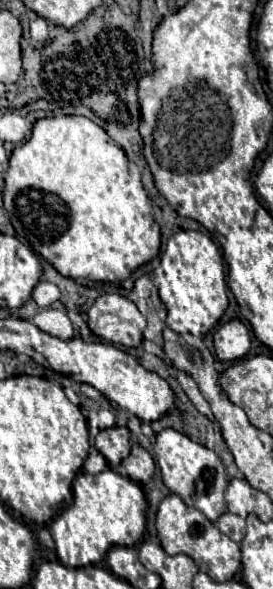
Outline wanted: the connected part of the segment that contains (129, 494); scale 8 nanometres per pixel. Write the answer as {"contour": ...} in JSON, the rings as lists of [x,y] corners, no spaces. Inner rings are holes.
{"contour":[[[105,470],[101,474],[81,472],[73,482],[73,504],[51,522],[55,550],[65,566],[97,564],[111,546],[133,546],[145,530],[147,500],[139,484]]]}

